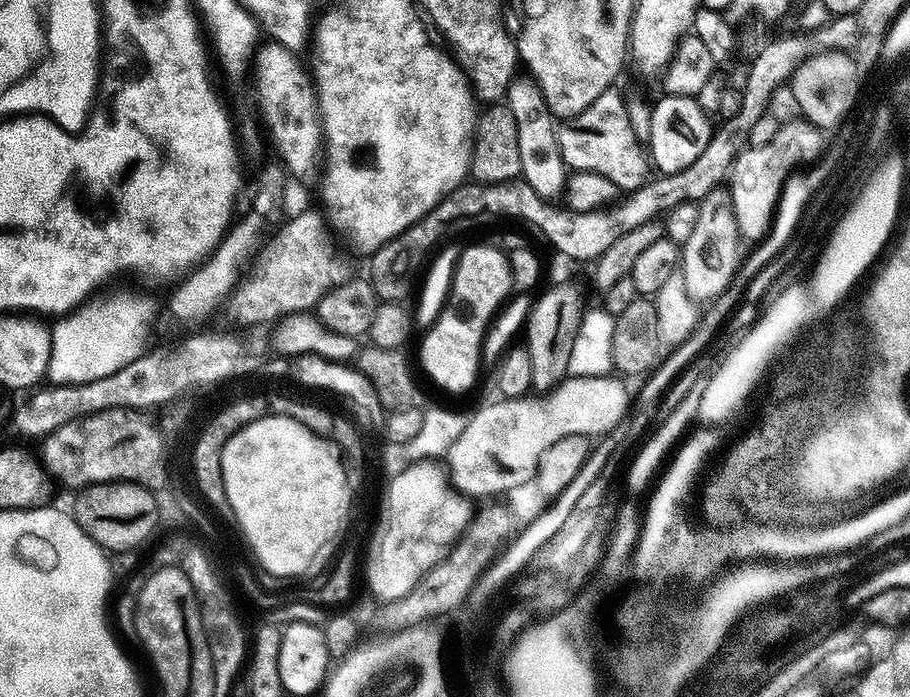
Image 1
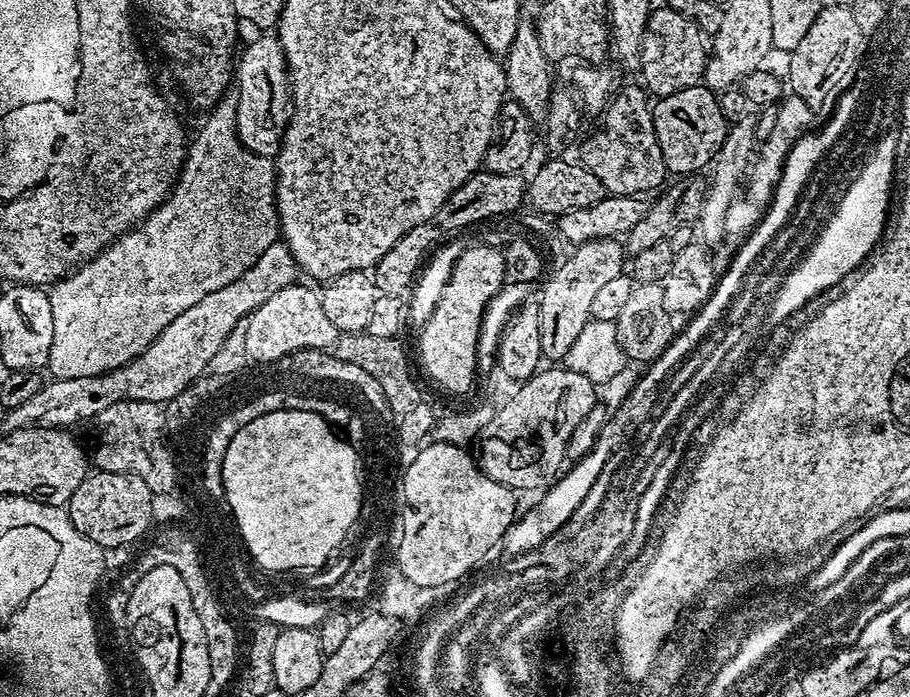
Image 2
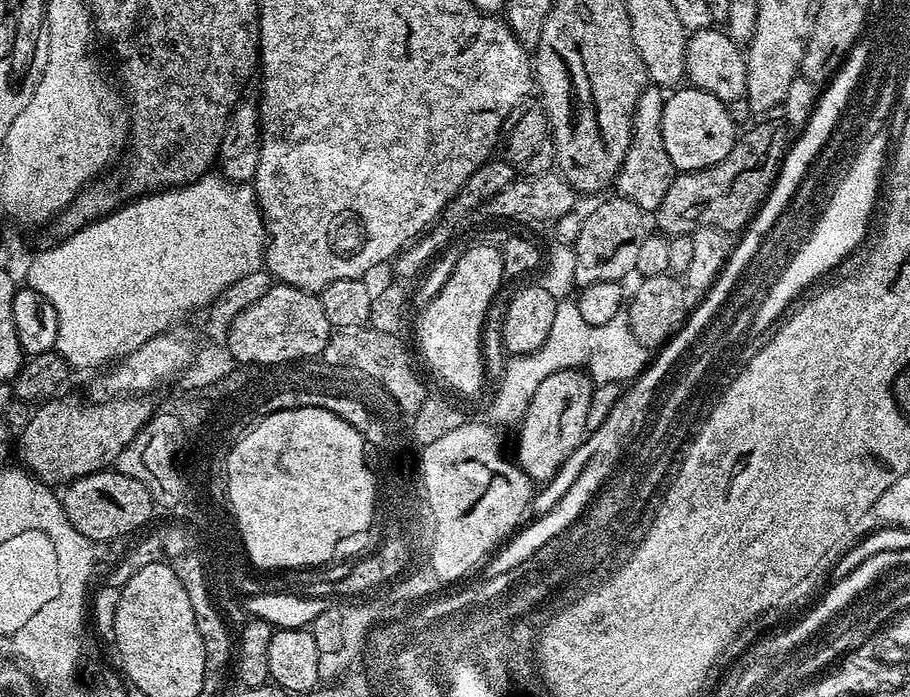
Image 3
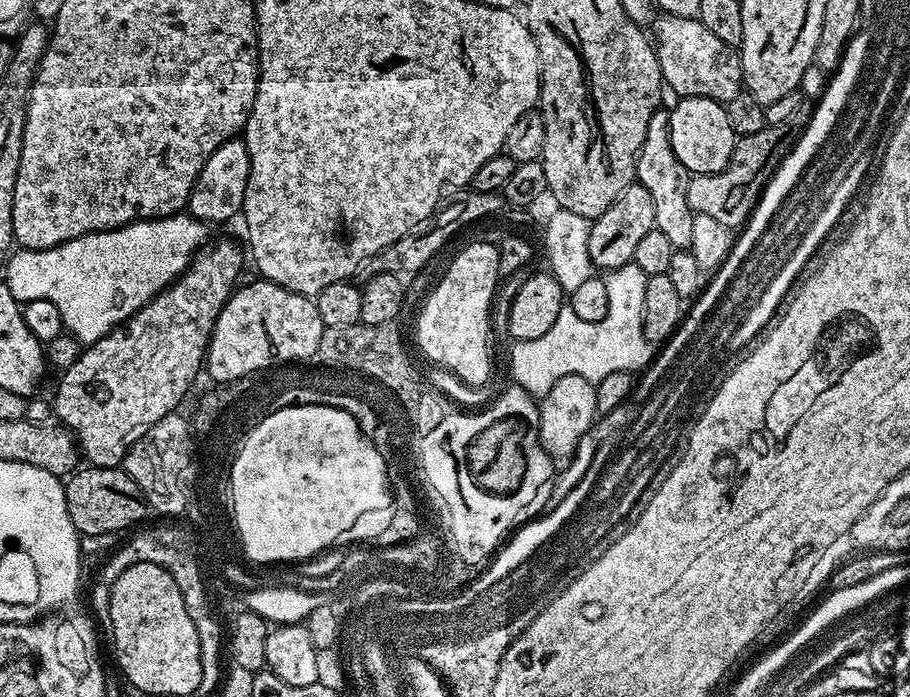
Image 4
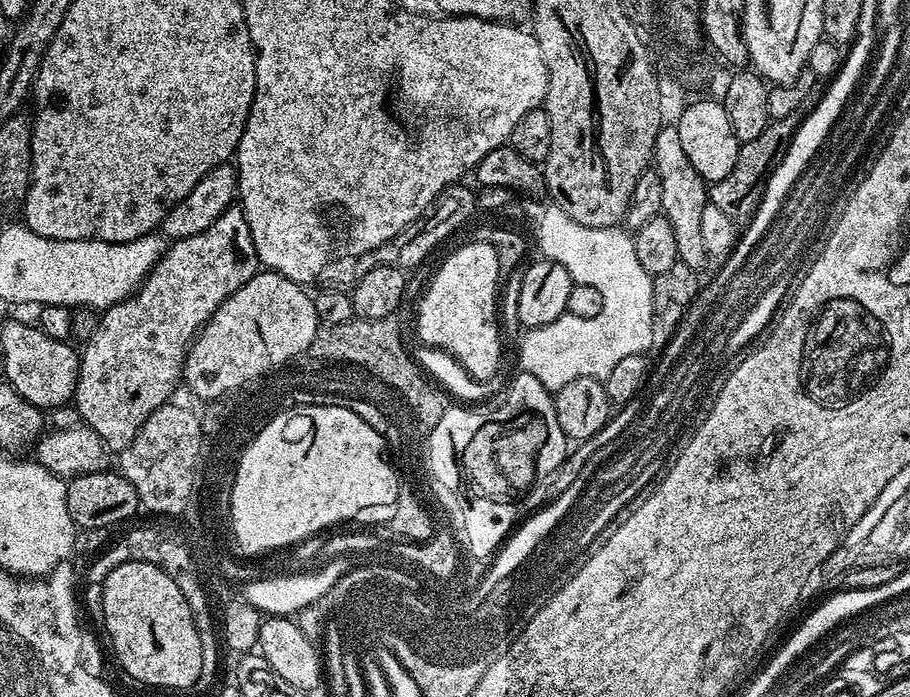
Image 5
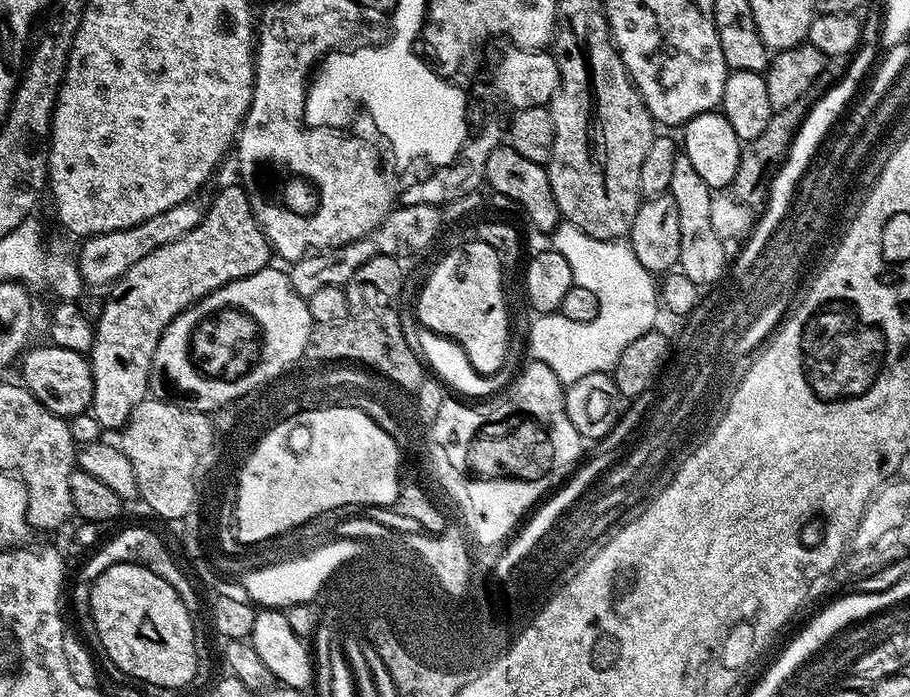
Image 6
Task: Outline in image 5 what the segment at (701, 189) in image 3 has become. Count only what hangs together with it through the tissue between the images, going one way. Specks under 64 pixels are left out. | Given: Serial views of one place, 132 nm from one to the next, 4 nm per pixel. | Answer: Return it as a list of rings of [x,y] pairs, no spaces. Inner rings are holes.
[[[803,107],[790,110],[790,114],[786,114],[786,118],[778,118],[768,123],[766,130],[762,130],[762,134],[758,134],[758,138],[743,141],[738,150],[738,162],[734,162],[734,170],[730,170],[730,174],[726,174],[726,178],[715,181],[709,187],[709,201],[714,206],[718,206],[718,210],[722,210],[733,218],[740,218],[743,212],[751,213],[763,198],[771,175],[782,162],[783,156],[787,154],[791,140],[805,115]]]

